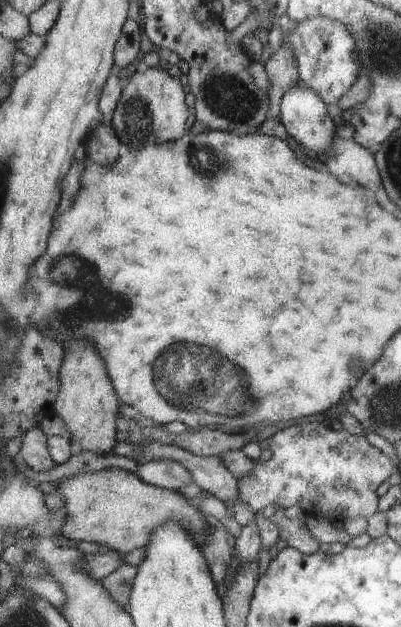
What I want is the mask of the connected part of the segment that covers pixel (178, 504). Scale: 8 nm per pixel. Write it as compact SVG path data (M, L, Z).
M105 468L94 473L83 471L70 475L57 482L55 494L61 495L65 505L60 511L65 516L61 530L65 539L104 544L122 554L145 548L153 530L157 530L167 520L179 522L189 534L193 534L197 542L201 540L202 548L211 521L195 506L189 506L189 501L181 492L145 484L135 472L125 469Z

